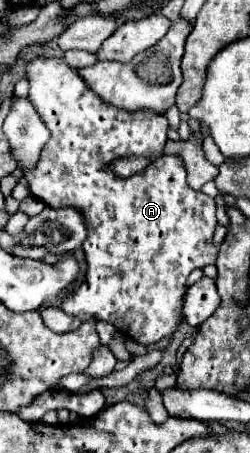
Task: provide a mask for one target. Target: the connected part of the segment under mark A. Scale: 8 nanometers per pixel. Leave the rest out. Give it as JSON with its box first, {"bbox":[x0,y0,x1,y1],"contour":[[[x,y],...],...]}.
{"bbox":[25,59,217,345],"contour":[[[35,59],[27,65],[27,79],[31,85],[29,101],[51,131],[37,165],[33,169],[25,169],[29,191],[51,209],[77,209],[85,217],[85,227],[89,231],[83,243],[87,259],[85,281],[71,293],[71,297],[63,299],[61,309],[81,321],[107,321],[141,345],[151,345],[163,337],[171,337],[183,321],[183,299],[187,293],[185,281],[189,273],[193,269],[203,269],[217,259],[217,247],[213,245],[213,231],[217,227],[215,201],[187,185],[187,171],[179,159],[155,159],[145,171],[131,179],[121,179],[107,171],[107,165],[115,159],[129,155],[151,157],[161,151],[167,141],[169,127],[165,115],[151,111],[125,111],[109,103],[101,103],[101,99],[85,87],[83,79],[61,59]]]}

